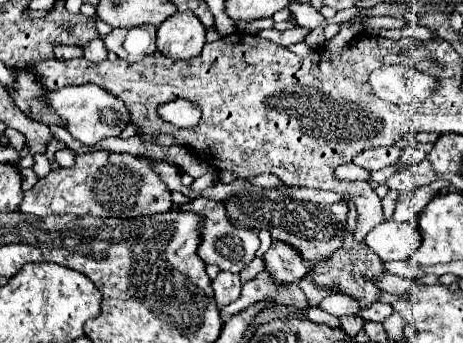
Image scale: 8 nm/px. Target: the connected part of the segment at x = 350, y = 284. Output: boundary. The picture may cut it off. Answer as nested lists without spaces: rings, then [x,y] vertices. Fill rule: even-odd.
[[[349,203],[347,207],[349,207],[349,215],[347,215],[347,235],[343,239],[341,249],[337,249],[329,259],[321,261],[319,265],[313,265],[307,271],[307,275],[313,279],[315,285],[325,287],[325,289],[335,289],[337,293],[345,293],[345,295],[357,299],[361,303],[361,307],[369,307],[369,305],[373,305],[373,303],[379,301],[381,289],[377,287],[377,281],[385,273],[385,267],[383,267],[383,261],[367,245],[357,243],[353,239],[353,229],[357,225],[357,209],[353,203]]]

